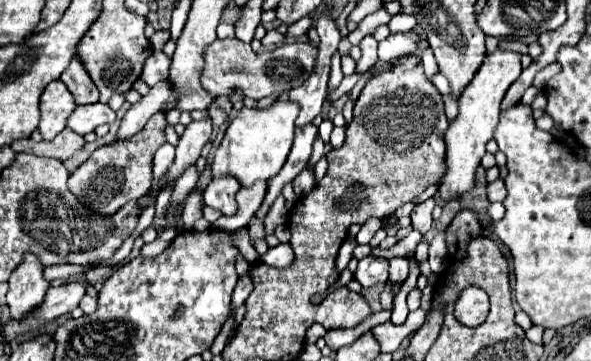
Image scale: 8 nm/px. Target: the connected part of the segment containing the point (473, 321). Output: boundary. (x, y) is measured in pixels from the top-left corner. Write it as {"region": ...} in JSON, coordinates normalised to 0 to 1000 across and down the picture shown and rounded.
{"region":[[[788,795],[772,834],[772,878],[782,878],[785,900],[812,900],[826,873],[826,817],[809,795]]]}

